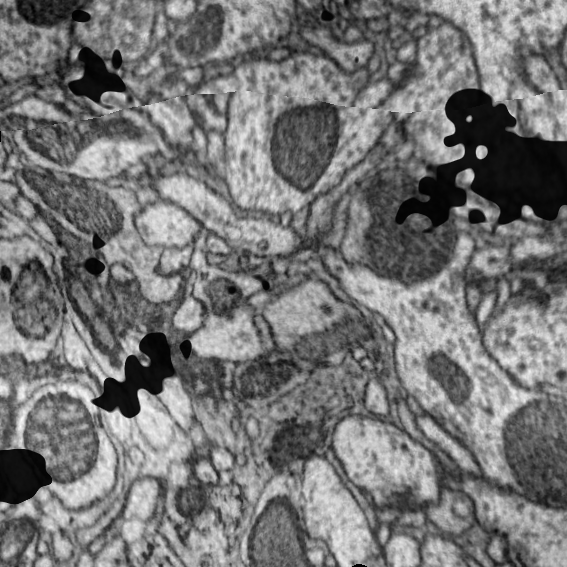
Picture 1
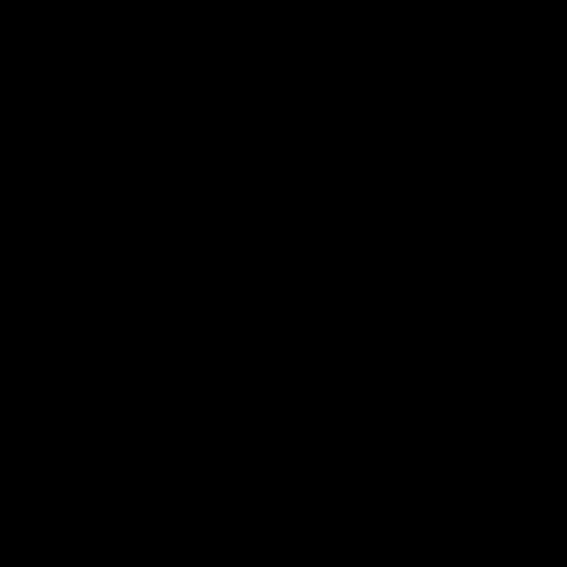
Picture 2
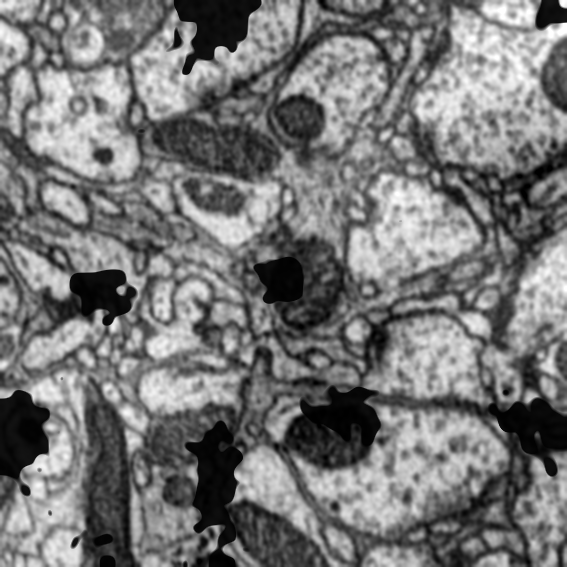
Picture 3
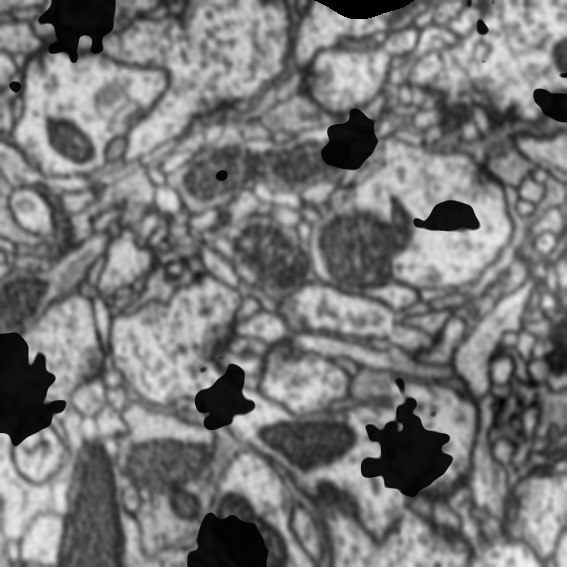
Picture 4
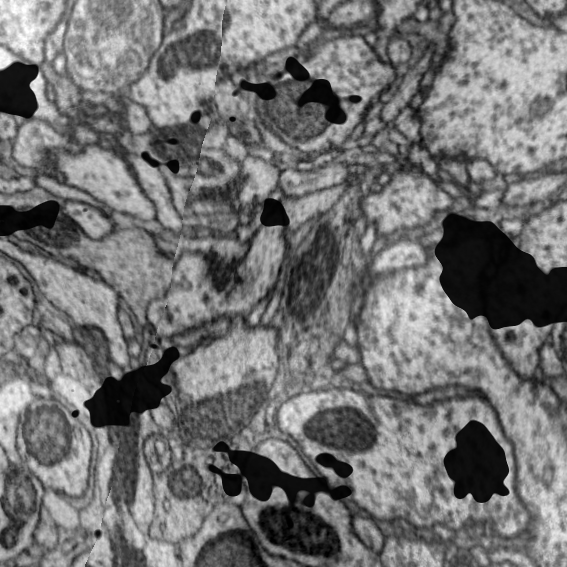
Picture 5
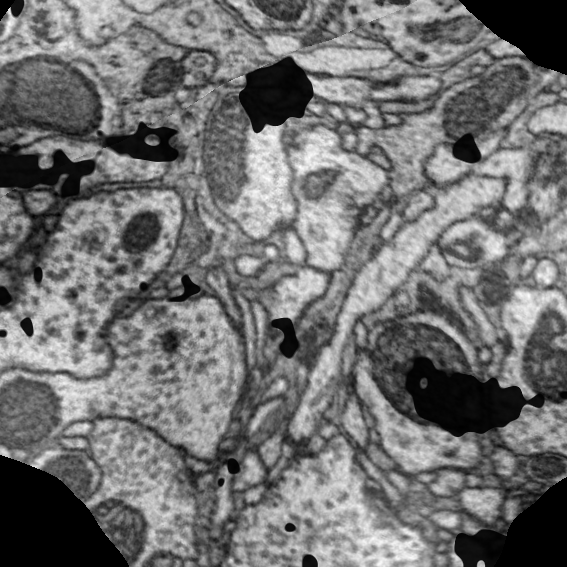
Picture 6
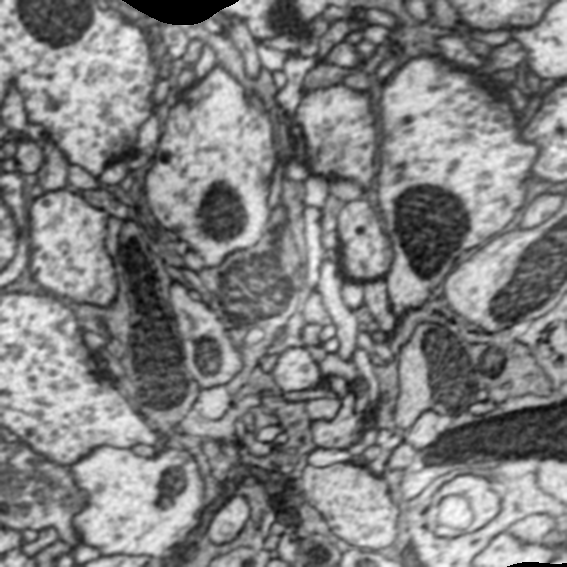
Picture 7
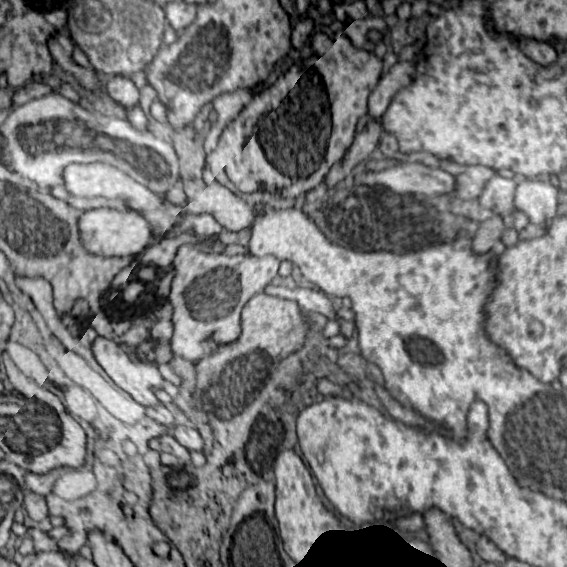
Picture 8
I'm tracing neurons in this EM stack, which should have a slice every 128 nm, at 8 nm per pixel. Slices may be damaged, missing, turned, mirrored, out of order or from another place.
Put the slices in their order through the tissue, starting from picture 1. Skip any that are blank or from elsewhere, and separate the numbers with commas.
1, 8, 6, 5, 3, 7, 4

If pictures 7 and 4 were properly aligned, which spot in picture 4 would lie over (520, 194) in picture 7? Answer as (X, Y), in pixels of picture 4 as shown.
(340, 527)

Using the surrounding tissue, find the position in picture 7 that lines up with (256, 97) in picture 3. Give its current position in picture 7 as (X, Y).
(98, 339)

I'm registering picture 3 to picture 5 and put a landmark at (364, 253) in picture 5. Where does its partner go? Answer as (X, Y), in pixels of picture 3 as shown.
(371, 290)

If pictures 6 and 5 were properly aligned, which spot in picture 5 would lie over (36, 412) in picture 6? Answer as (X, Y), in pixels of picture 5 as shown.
(548, 427)

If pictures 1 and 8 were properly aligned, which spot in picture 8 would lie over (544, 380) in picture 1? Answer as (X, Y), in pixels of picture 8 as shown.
(544, 367)

